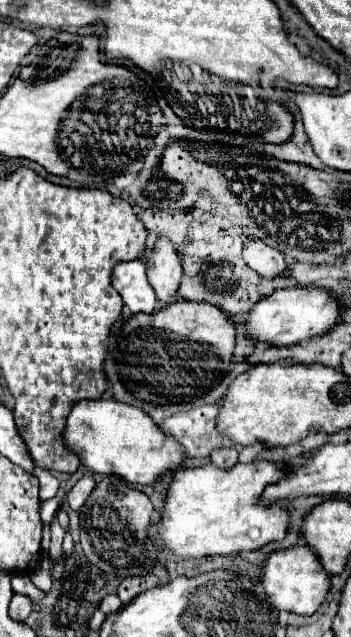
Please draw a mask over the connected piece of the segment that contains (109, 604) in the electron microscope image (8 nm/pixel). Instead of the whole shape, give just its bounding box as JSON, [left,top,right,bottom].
[99,595,123,615]

